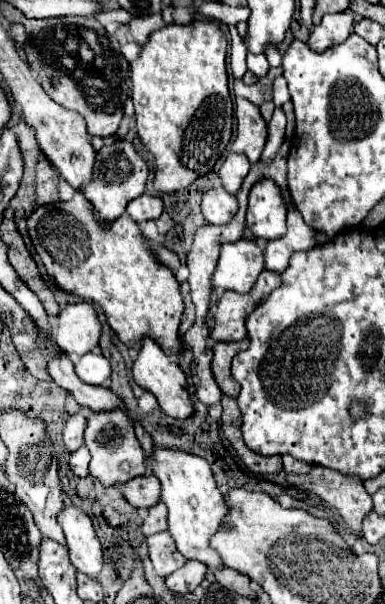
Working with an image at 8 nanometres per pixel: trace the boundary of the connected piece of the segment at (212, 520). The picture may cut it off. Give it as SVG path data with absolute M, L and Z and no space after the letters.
M156 445L152 455L146 455L144 469L158 477L162 485L162 503L168 509L168 531L176 543L176 549L188 559L202 561L210 567L222 567L222 561L210 549L208 539L220 527L220 521L226 515L226 503L216 487L210 465L202 457L188 455L186 451Z

